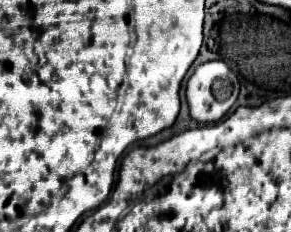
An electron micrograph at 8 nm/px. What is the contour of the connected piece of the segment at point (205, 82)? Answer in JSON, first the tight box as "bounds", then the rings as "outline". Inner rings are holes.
{"bounds":[187,60,239,124],"outline":[[[219,60],[195,68],[187,82],[187,102],[191,116],[201,124],[219,122],[239,96],[237,74]],[[221,80],[221,86],[217,84]]]}

